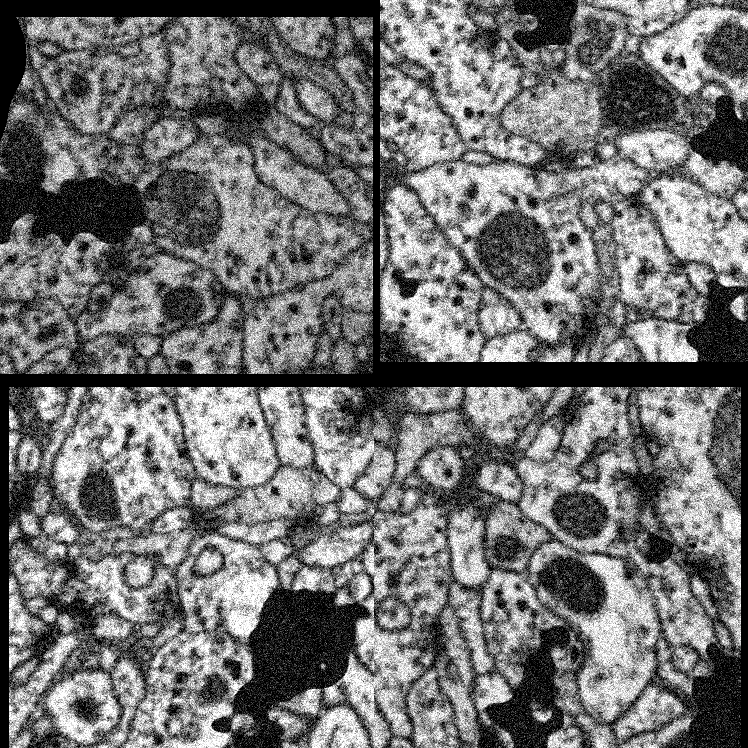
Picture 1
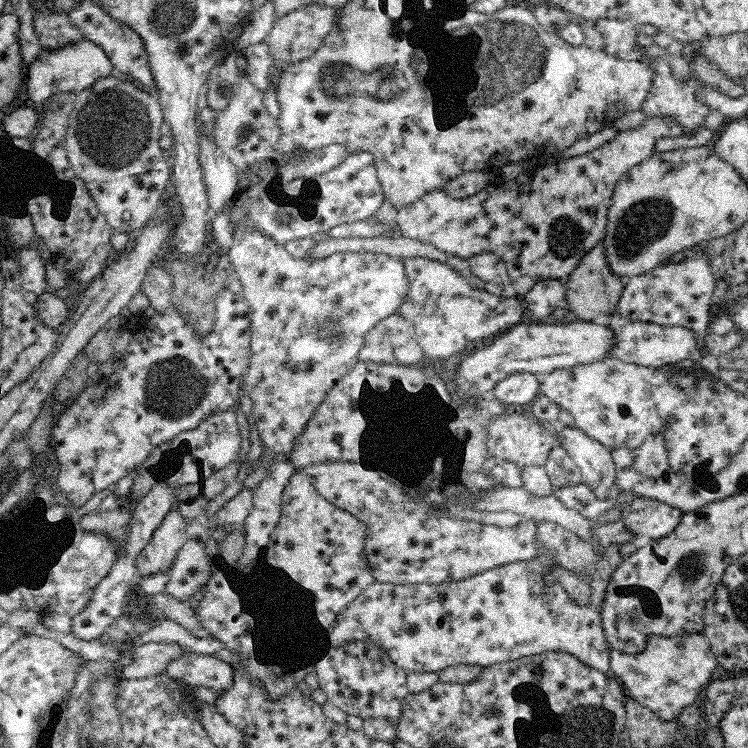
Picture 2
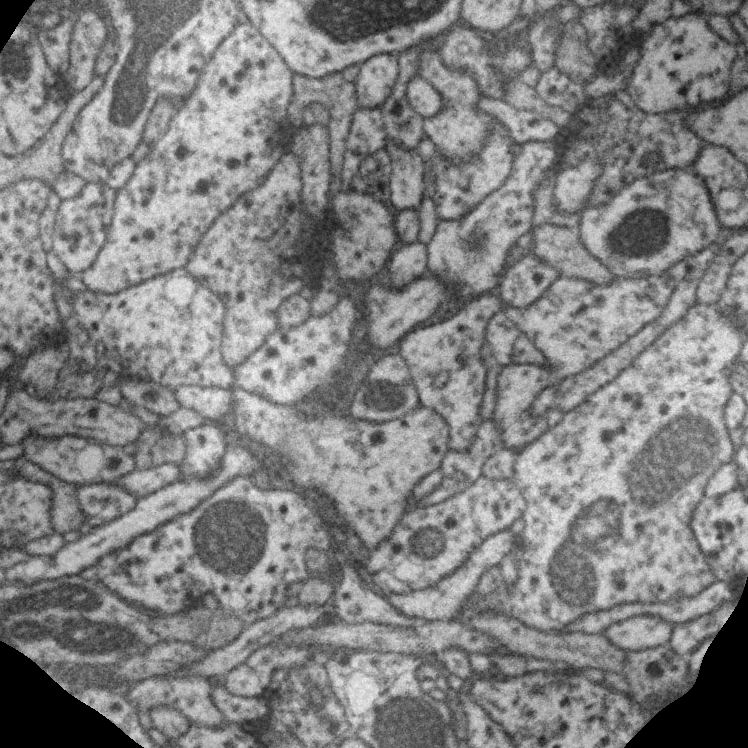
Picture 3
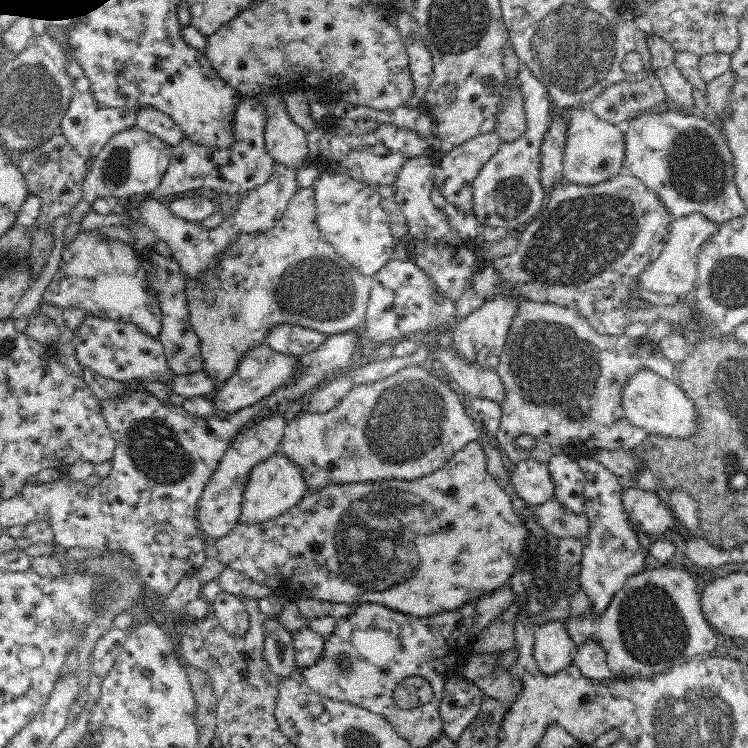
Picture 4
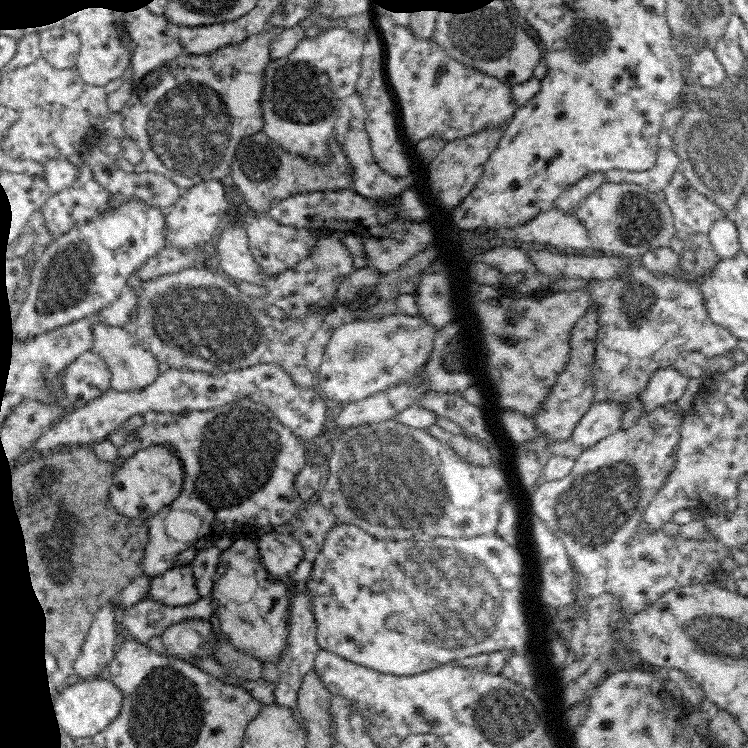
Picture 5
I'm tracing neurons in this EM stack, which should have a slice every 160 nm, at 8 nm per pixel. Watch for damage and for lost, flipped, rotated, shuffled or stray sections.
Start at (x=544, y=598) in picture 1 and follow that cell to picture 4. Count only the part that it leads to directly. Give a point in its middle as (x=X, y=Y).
(x=595, y=151)

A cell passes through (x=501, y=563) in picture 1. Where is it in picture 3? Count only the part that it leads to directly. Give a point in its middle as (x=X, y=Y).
(x=557, y=246)

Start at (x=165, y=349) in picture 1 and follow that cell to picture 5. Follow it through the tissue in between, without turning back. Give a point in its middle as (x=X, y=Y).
(x=402, y=607)

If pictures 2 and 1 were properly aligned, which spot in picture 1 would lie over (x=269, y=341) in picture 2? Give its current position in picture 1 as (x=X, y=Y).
(x=511, y=192)

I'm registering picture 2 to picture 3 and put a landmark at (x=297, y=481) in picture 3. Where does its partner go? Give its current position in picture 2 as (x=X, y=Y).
(x=262, y=359)

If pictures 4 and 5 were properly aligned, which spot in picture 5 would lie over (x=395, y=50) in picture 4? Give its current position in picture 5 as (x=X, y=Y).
(x=376, y=118)

